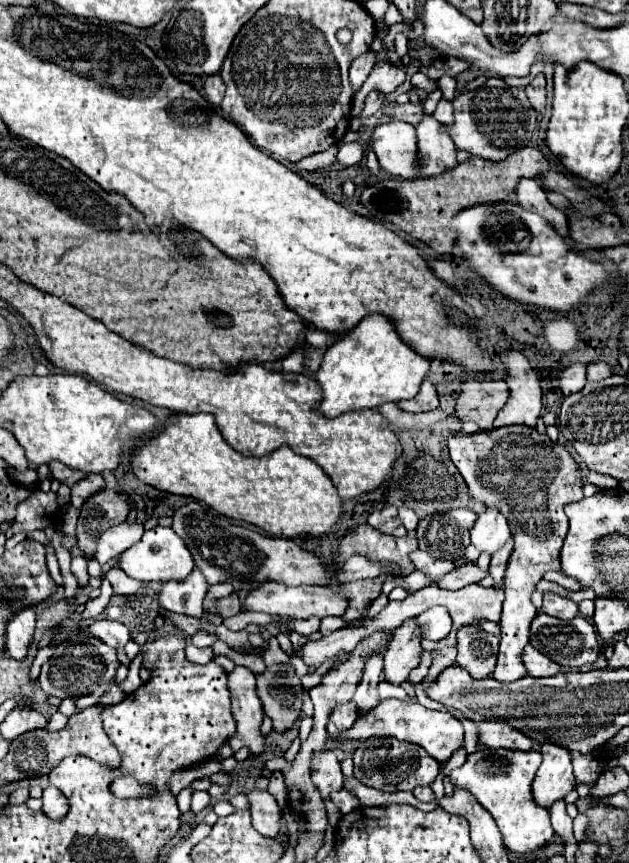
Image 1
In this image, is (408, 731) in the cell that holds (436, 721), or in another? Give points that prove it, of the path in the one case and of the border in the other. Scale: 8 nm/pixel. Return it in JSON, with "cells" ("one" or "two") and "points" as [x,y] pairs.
{"cells":"one","points":[[416,733]]}

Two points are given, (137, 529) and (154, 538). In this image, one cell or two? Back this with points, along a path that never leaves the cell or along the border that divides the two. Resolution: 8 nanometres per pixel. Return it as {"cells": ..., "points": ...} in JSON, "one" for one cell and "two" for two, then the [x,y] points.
{"cells":"two","points":[[102,566],[108,563],[114,556],[120,555],[133,547],[133,545],[136,545],[141,540],[141,537],[143,537],[145,531]]}

